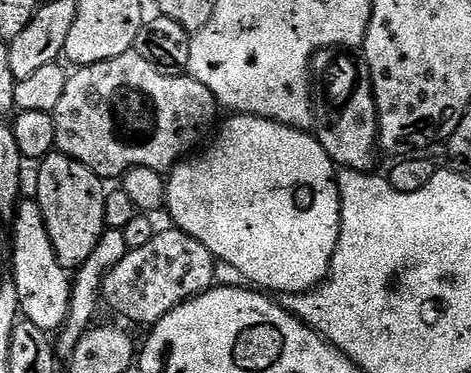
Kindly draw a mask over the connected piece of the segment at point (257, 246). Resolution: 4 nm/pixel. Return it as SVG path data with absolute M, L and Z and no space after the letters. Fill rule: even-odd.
M234 113L229 118L230 120L219 129L214 144L203 155L195 154L193 157L183 158L169 172L166 179L165 210L170 211L170 219L174 222L171 224L177 230L196 237L196 241L200 241L204 249L214 254L215 260L232 265L232 269L237 269L247 284L266 293L279 291L279 296L282 297L301 295L303 291L309 291L326 280L326 275L330 272L330 262L336 253L336 245L340 237L340 193L338 192L336 165L330 160L328 153L324 153L324 149L310 131L297 131L295 127L289 127L271 119L261 119L255 115Z

